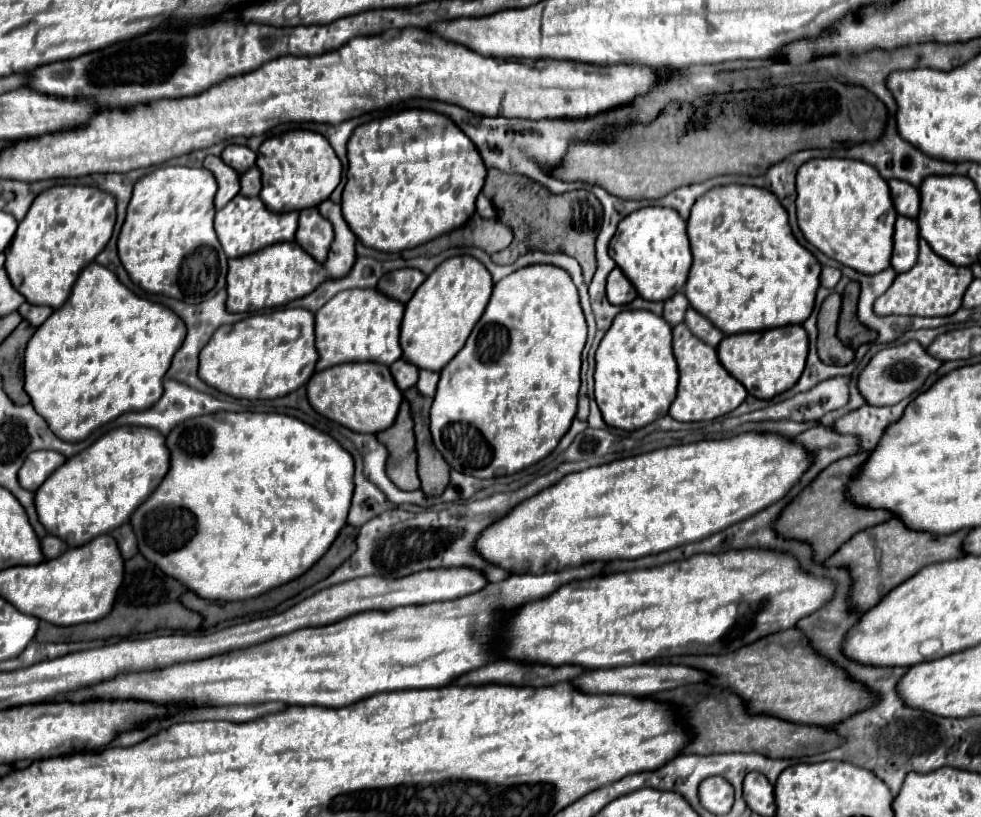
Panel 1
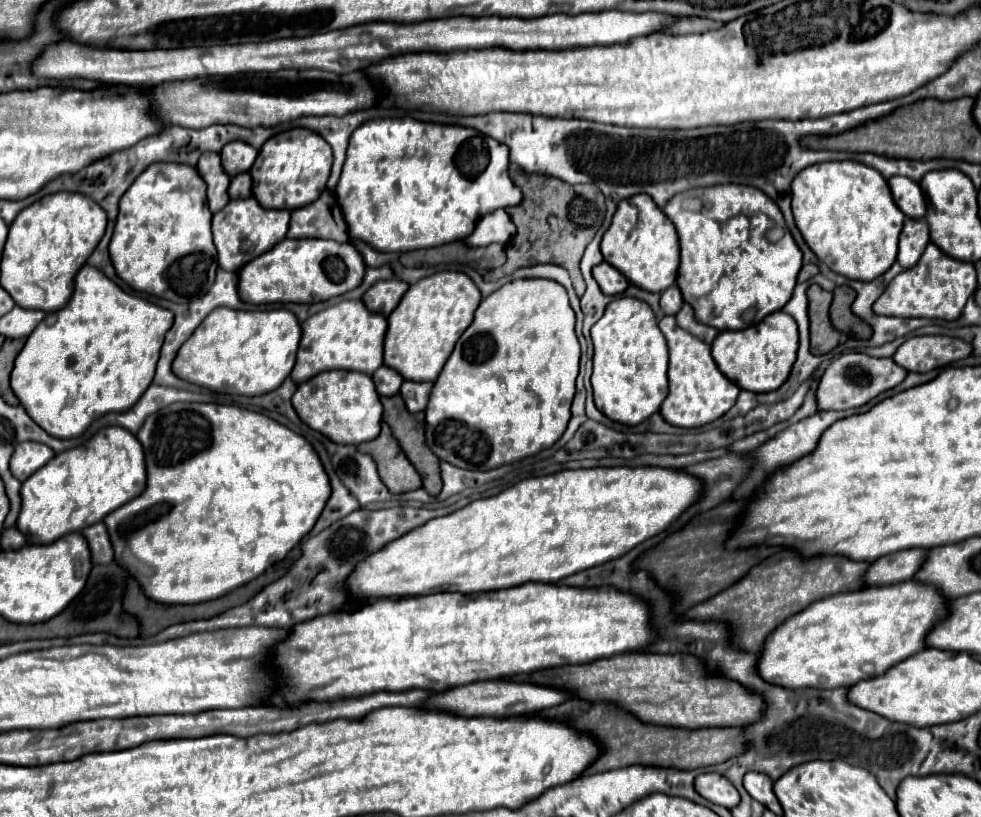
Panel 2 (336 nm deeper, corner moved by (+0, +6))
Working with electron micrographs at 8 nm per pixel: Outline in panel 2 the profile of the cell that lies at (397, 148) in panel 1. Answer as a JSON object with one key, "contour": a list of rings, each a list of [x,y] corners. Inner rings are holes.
{"contour":[[[413,117],[371,119],[357,127],[349,139],[349,151],[335,195],[349,225],[349,237],[357,237],[383,253],[461,241],[473,233],[481,217],[521,201],[521,191],[509,177],[509,149],[503,143],[481,135],[473,127],[427,123]]]}

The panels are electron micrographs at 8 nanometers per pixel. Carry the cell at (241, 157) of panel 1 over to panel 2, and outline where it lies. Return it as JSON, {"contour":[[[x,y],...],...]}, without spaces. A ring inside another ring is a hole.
{"contour":[[[231,141],[221,151],[223,169],[229,177],[235,177],[239,173],[249,171],[255,157],[257,157],[257,149],[251,147],[249,143],[241,143],[241,141]]]}

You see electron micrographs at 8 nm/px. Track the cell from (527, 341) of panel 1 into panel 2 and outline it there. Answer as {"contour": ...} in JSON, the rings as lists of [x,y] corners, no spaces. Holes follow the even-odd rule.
{"contour":[[[549,279],[511,281],[481,301],[473,323],[459,337],[441,375],[433,383],[425,409],[427,445],[439,459],[459,467],[459,461],[455,461],[457,455],[479,471],[537,455],[549,449],[567,429],[577,373],[579,341],[567,291]]]}

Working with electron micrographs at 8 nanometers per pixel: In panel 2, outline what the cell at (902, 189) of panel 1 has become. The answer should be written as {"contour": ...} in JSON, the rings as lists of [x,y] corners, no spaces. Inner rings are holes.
{"contour":[[[891,177],[889,187],[893,193],[893,199],[897,207],[911,219],[921,219],[925,217],[927,211],[927,199],[919,183],[905,179],[905,177]]]}

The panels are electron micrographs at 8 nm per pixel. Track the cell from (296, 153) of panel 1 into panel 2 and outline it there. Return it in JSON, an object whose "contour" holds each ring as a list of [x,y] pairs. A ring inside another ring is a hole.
{"contour":[[[287,129],[273,135],[259,151],[255,165],[251,167],[253,177],[253,197],[265,209],[297,209],[305,203],[313,203],[321,191],[325,191],[325,183],[329,179],[333,155],[329,151],[329,143],[321,139],[315,131],[309,129]]]}

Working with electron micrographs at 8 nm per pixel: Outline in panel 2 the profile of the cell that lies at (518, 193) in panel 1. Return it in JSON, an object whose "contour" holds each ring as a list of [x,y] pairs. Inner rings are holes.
{"contour":[[[511,163],[511,179],[521,189],[523,201],[519,205],[507,207],[505,211],[511,215],[517,225],[515,237],[507,243],[507,263],[491,273],[491,279],[499,279],[503,275],[511,275],[521,267],[533,267],[537,263],[555,263],[565,267],[571,275],[577,297],[585,293],[585,281],[579,271],[581,255],[587,243],[595,237],[597,229],[605,219],[605,197],[597,185],[569,185],[557,177],[541,175],[541,173],[525,173],[519,165]]]}

